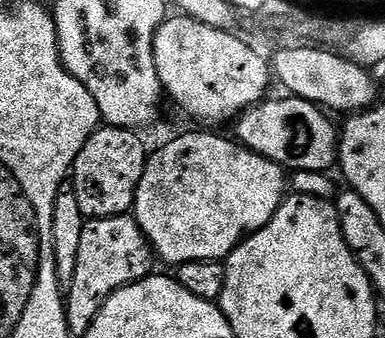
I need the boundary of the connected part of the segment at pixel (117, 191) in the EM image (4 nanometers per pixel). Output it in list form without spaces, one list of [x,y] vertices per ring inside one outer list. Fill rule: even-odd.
[[[105,125],[97,129],[82,148],[72,165],[70,186],[78,196],[78,208],[82,208],[85,219],[113,218],[119,214],[128,214],[135,207],[144,163],[150,157],[149,151],[144,151],[144,142],[140,136],[134,130]]]

